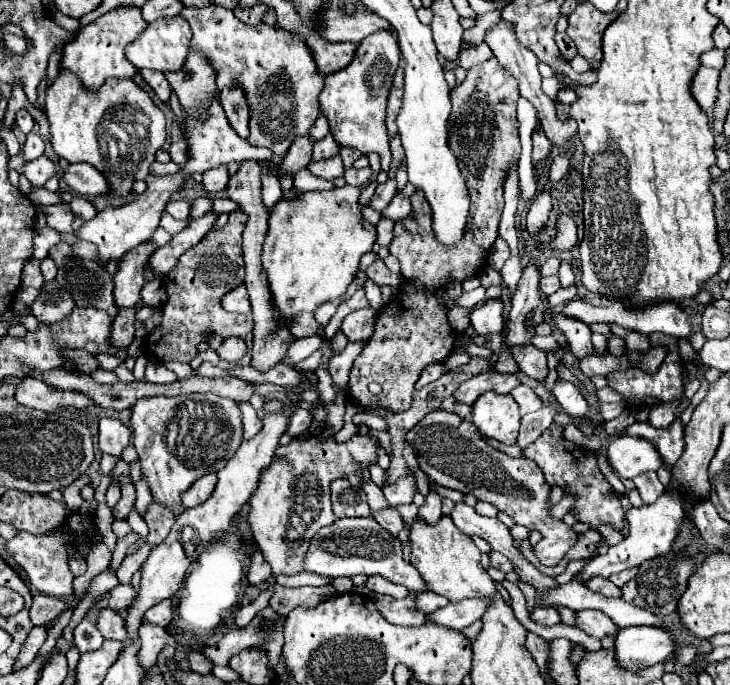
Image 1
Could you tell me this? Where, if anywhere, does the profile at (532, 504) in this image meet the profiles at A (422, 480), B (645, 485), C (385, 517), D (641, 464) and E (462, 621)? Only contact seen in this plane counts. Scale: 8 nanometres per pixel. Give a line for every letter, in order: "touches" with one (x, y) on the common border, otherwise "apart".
A: touches (424, 473)
B: apart
C: apart
D: apart
E: apart

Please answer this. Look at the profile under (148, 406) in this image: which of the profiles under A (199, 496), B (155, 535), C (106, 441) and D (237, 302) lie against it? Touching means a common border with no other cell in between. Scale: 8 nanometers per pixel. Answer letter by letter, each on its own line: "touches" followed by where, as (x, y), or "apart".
A: touches (191, 485)
B: touches (165, 507)
C: touches (131, 434)
D: apart

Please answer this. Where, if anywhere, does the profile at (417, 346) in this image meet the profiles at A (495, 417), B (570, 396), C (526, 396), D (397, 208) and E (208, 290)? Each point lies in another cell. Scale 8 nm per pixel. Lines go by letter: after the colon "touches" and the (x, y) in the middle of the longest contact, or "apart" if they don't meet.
A: apart
B: apart
C: apart
D: touches (410, 208)
E: apart

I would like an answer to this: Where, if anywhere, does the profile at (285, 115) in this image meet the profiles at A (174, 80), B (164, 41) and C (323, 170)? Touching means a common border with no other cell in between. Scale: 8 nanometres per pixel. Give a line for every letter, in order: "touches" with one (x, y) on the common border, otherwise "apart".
A: touches (210, 66)
B: touches (190, 29)
C: apart

